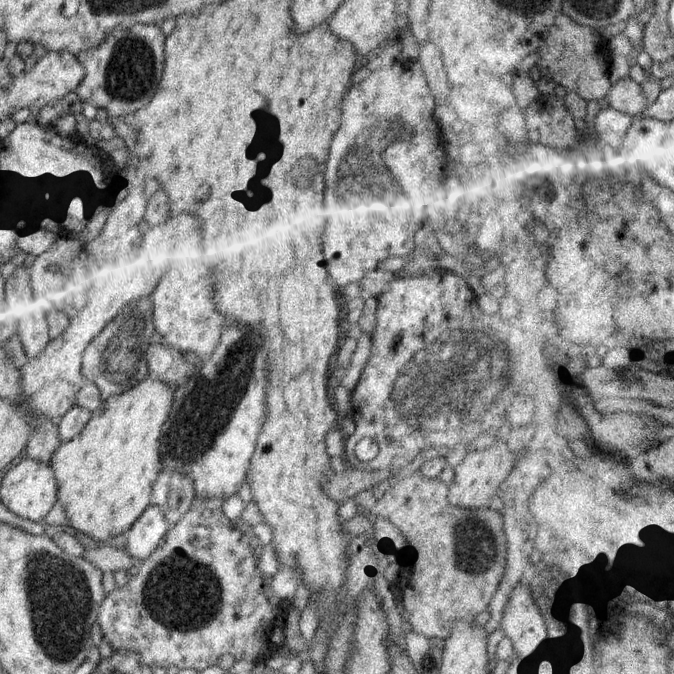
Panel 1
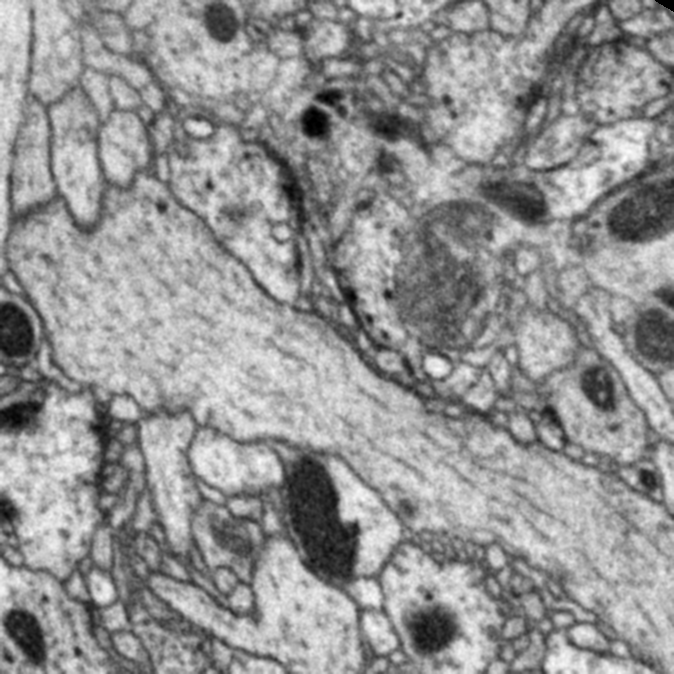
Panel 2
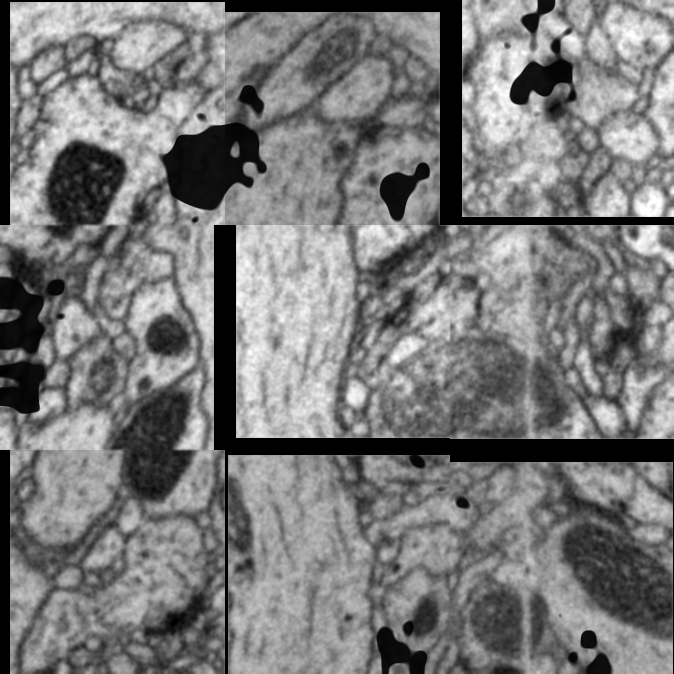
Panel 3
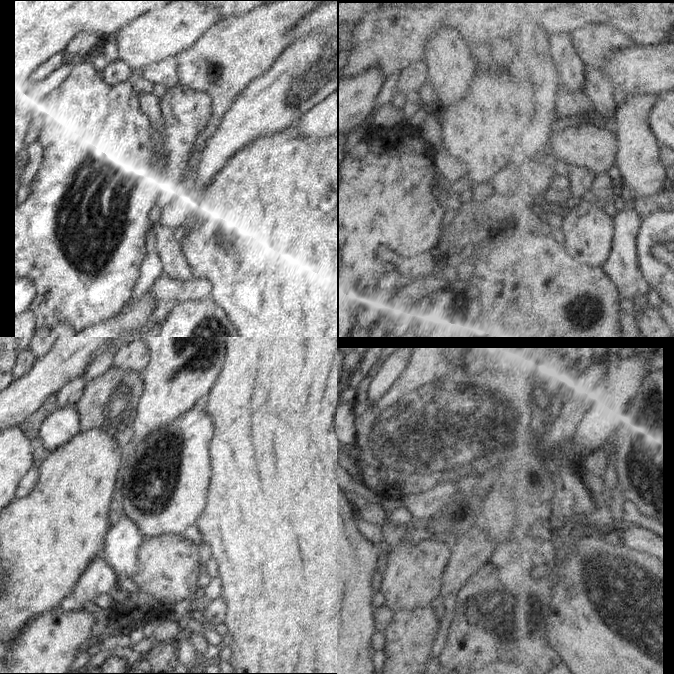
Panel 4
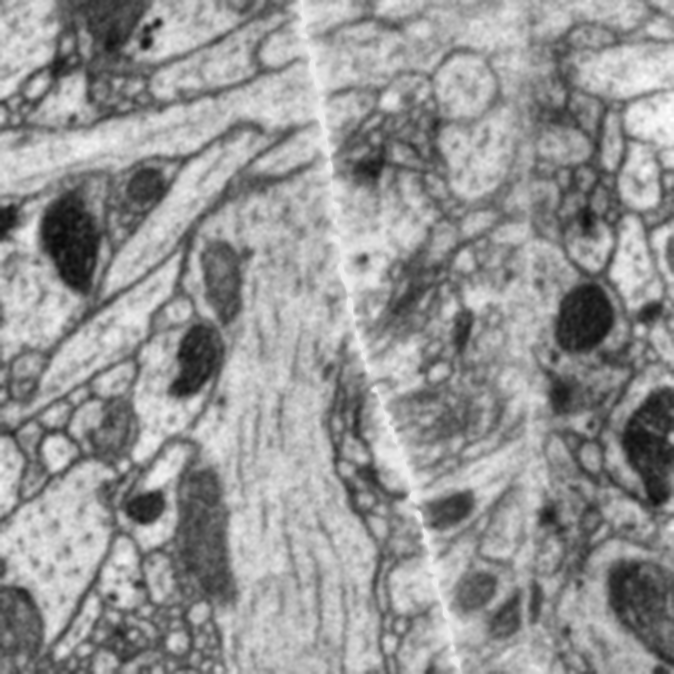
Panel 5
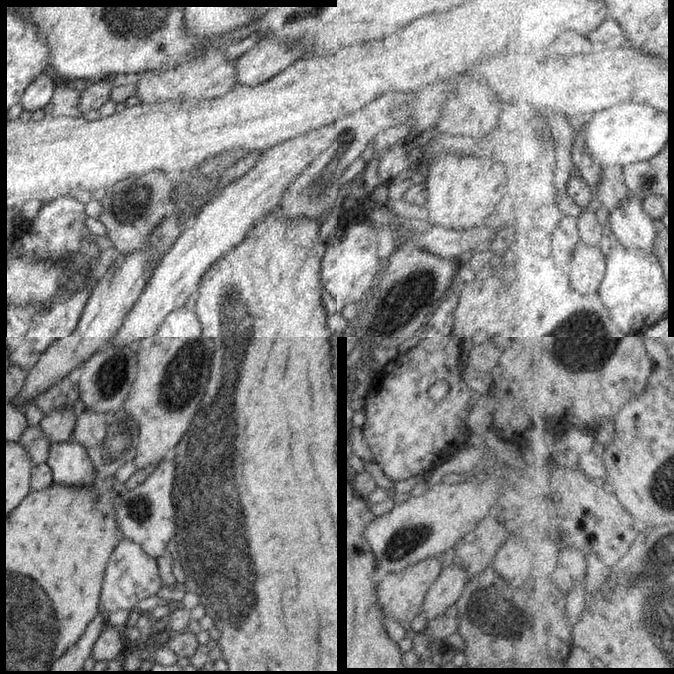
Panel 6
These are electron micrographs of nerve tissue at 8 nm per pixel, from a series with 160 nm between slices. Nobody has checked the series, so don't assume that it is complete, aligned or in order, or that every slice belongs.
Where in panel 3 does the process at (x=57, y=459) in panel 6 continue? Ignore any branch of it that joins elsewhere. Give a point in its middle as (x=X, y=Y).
(x=52, y=403)

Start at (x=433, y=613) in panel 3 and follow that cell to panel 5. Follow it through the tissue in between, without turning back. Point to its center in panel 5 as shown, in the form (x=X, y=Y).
(x=423, y=641)

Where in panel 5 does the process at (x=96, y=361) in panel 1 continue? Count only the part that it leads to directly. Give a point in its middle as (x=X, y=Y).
(x=104, y=429)

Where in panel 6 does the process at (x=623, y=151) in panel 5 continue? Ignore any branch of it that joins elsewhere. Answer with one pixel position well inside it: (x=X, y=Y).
(x=615, y=191)

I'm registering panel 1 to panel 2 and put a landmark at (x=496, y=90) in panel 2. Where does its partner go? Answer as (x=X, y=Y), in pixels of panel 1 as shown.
(x=635, y=301)

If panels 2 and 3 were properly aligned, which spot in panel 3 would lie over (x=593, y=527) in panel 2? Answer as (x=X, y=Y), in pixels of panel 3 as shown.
(x=306, y=659)

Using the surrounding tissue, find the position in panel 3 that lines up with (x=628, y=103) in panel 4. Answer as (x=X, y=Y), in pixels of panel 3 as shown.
(x=646, y=96)

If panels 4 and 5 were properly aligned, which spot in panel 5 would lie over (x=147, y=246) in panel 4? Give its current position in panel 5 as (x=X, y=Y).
(x=127, y=248)

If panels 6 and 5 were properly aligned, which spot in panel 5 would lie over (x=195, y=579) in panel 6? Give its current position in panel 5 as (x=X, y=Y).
(x=191, y=588)

